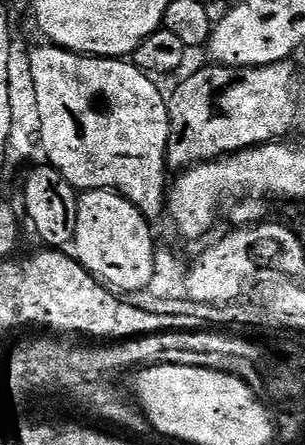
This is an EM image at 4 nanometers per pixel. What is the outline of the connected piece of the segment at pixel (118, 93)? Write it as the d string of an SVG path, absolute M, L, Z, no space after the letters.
M42 44L31 50L33 81L36 84L37 104L41 114L41 140L43 141L43 153L46 161L54 166L76 191L112 189L117 194L129 199L148 220L163 218L167 208L167 195L169 193L169 171L167 168L167 141L169 140L169 116L167 115L167 98L157 87L152 79L142 70L135 67L134 61L121 58L93 58L81 54L73 54L61 49L59 46Z

